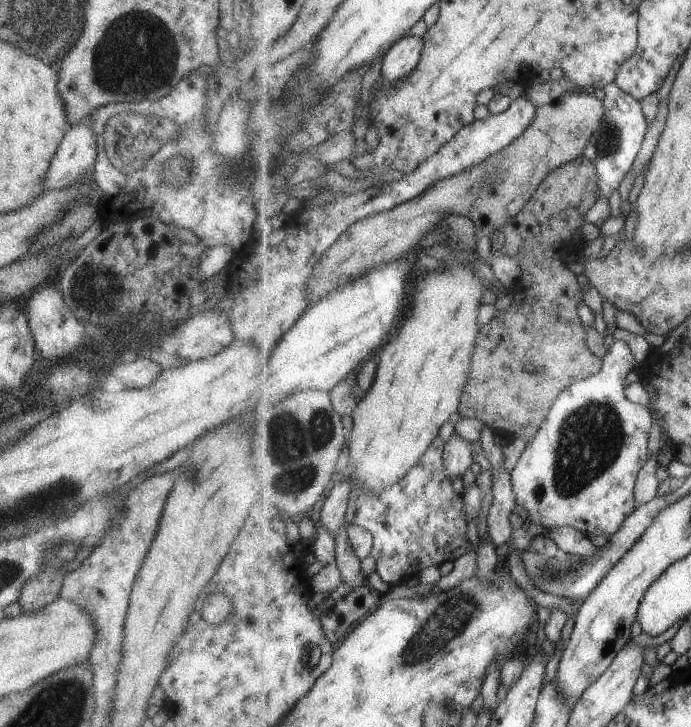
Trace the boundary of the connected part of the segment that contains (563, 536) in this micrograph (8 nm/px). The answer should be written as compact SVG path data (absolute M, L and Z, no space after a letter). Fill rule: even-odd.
M569 526L546 528L543 536L553 540L557 544L557 548L564 553L569 553L575 557L591 556L599 550L591 544L590 538L585 533Z

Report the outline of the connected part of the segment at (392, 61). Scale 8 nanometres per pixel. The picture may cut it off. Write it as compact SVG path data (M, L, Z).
M405 35L399 39L381 60L381 74L384 81L393 84L407 78L422 60L424 51L423 37Z

